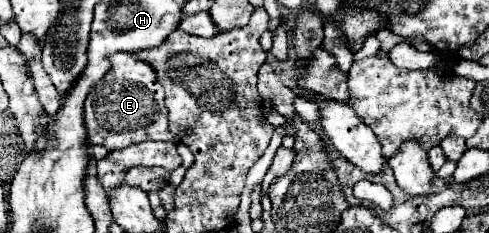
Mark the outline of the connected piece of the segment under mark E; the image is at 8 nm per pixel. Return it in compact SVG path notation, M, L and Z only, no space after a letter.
M118 52L110 56L110 70L102 76L100 82L96 82L84 102L84 124L86 132L92 144L102 144L108 150L124 148L130 144L138 144L144 140L176 140L168 130L168 110L164 106L164 88L156 80L156 74L152 66L146 66L146 62L136 60L132 54Z

